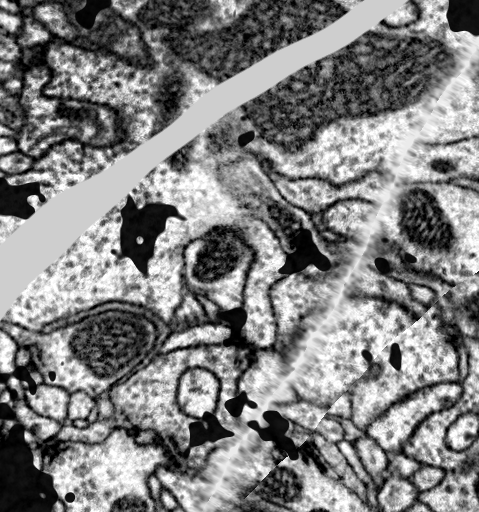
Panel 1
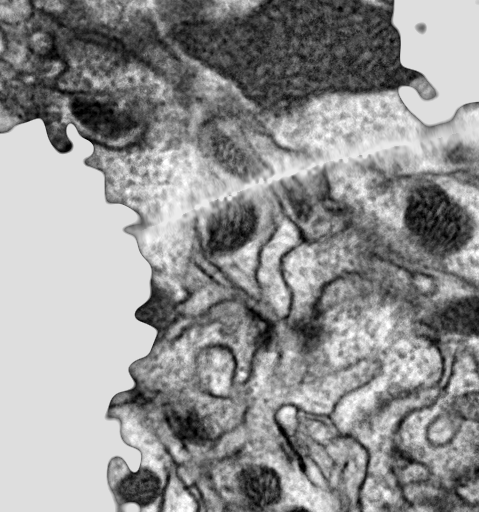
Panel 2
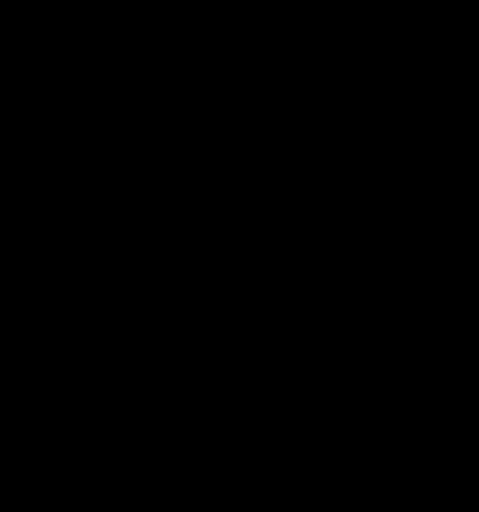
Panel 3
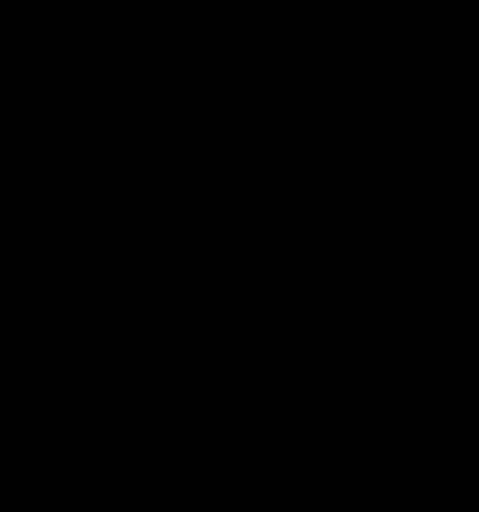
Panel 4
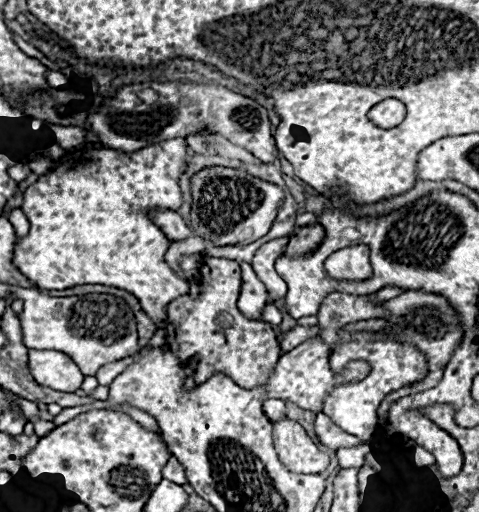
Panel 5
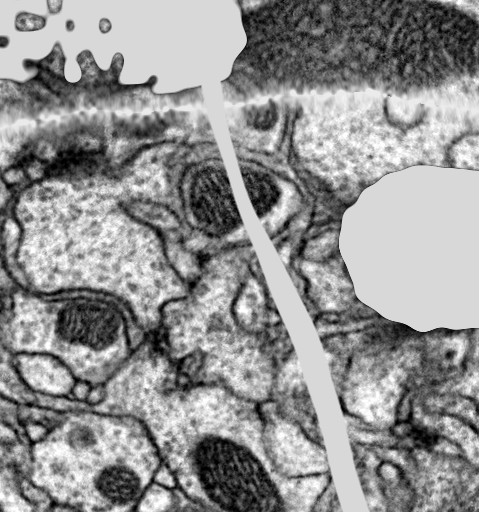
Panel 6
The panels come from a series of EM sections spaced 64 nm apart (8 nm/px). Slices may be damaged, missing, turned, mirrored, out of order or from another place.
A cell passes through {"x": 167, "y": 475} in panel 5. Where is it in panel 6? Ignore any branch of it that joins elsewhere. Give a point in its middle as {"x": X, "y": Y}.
{"x": 165, "y": 477}

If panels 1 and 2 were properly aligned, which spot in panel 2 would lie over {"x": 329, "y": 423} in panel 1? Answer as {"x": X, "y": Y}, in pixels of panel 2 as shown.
{"x": 312, "y": 423}

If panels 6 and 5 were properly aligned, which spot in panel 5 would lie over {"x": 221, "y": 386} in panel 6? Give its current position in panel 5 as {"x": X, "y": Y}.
{"x": 228, "y": 383}

